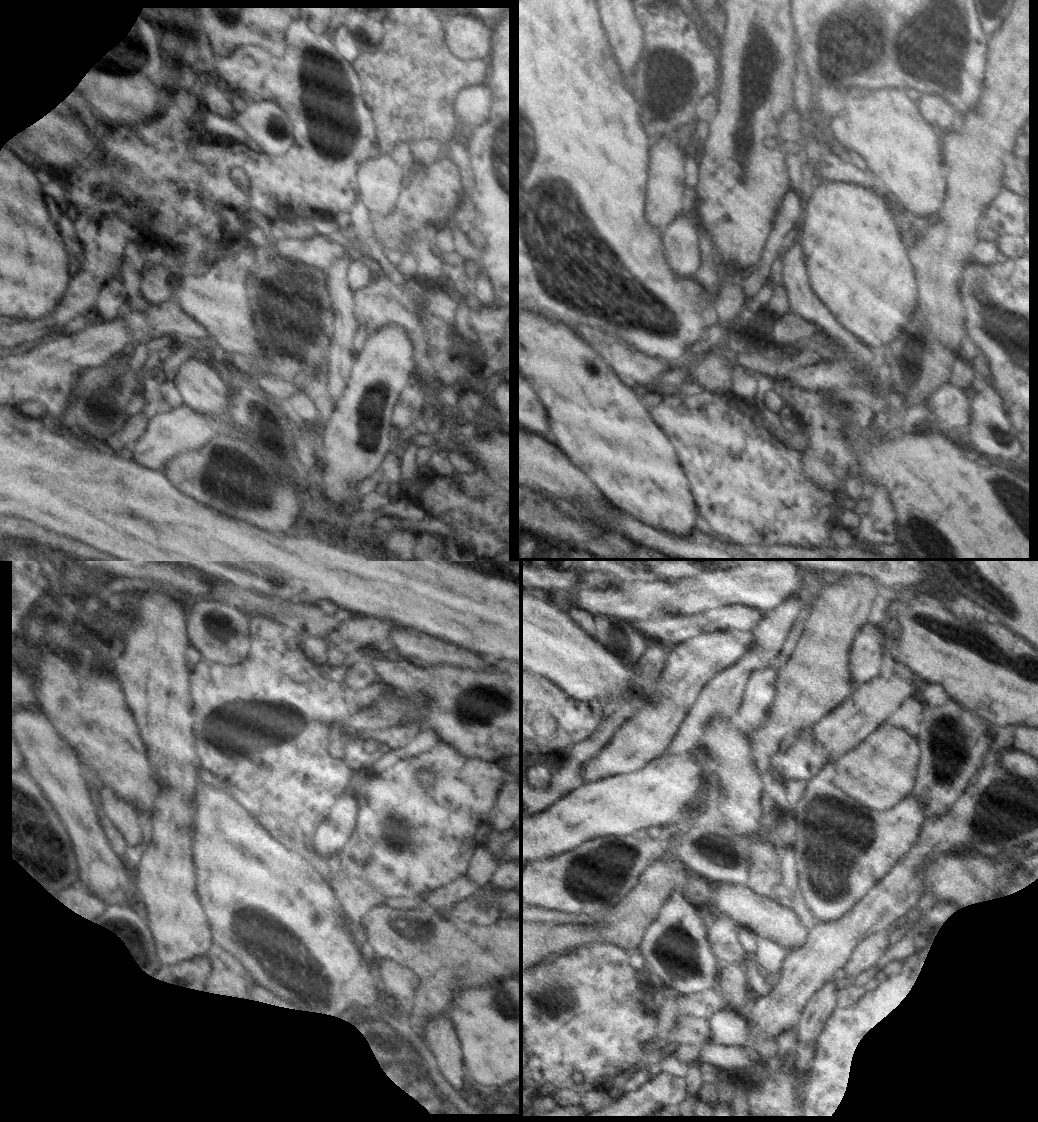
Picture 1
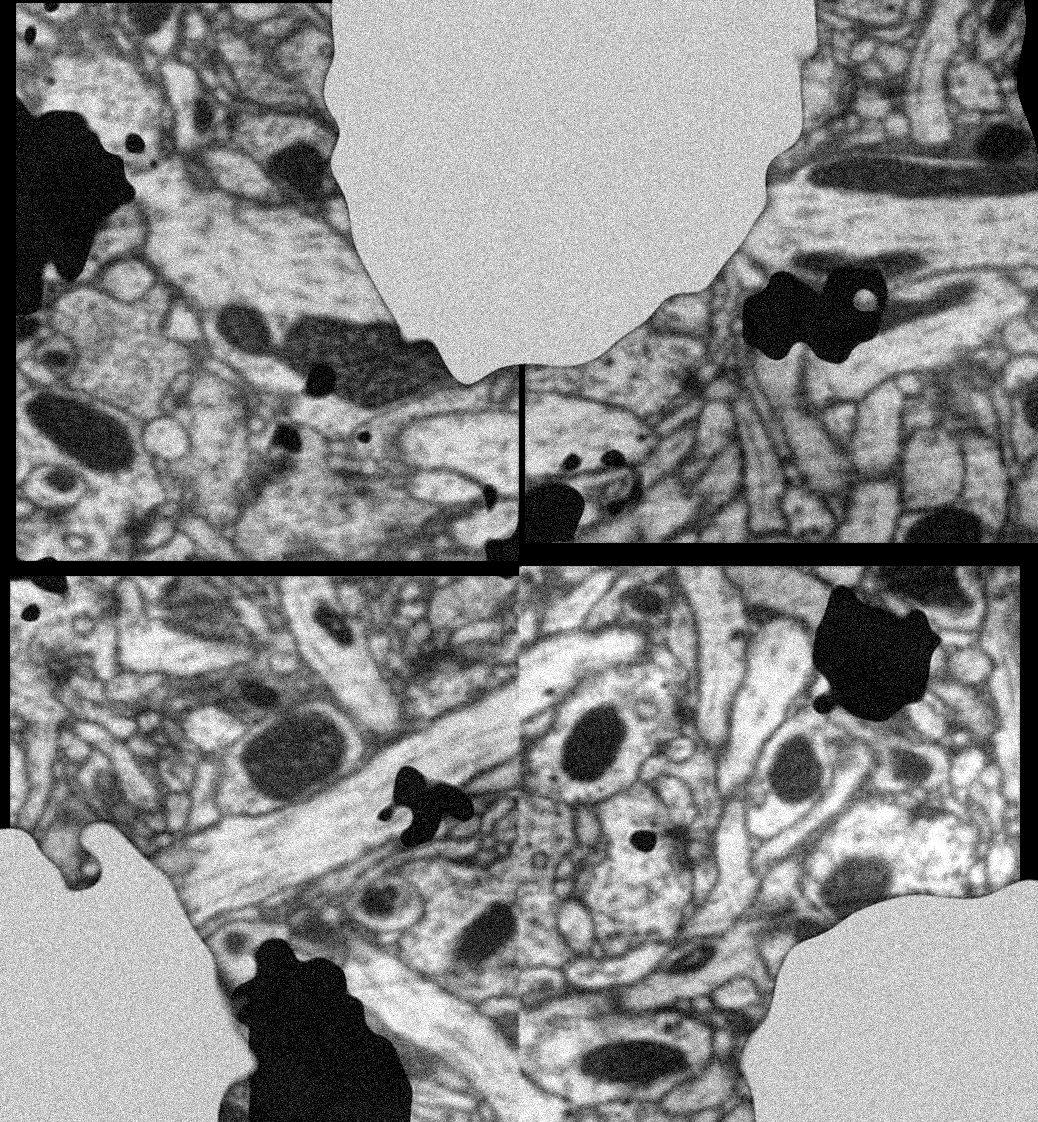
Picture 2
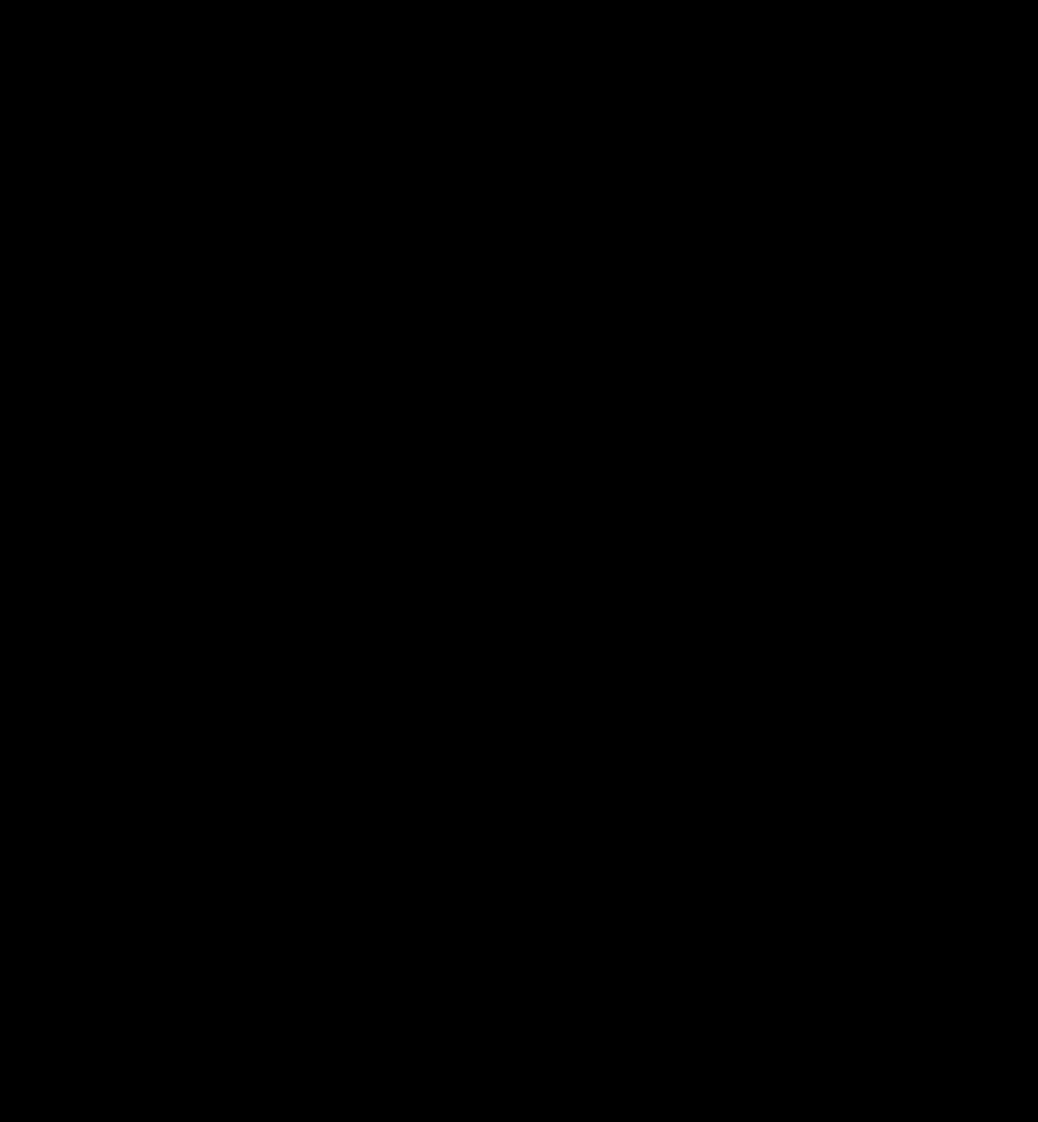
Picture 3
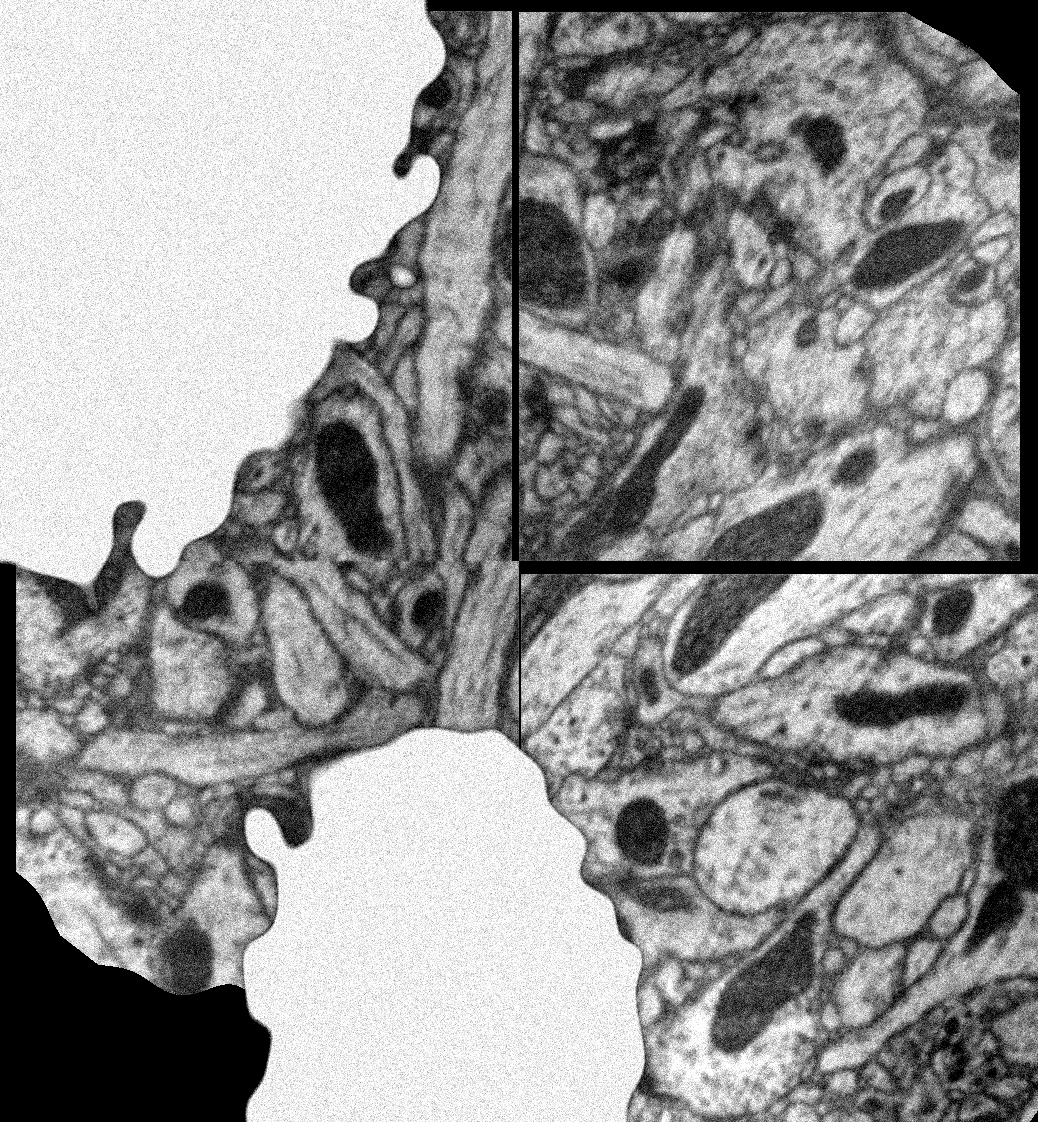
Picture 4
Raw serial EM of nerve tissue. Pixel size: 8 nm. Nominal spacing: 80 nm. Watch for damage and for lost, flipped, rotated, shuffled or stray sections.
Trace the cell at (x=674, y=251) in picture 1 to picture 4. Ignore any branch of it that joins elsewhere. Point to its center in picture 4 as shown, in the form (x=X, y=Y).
(x=790, y=655)

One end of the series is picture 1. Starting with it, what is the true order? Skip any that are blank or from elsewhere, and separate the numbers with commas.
1, 2, 4

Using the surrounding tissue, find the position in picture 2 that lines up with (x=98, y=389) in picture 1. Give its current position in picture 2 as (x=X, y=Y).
(x=127, y=802)

